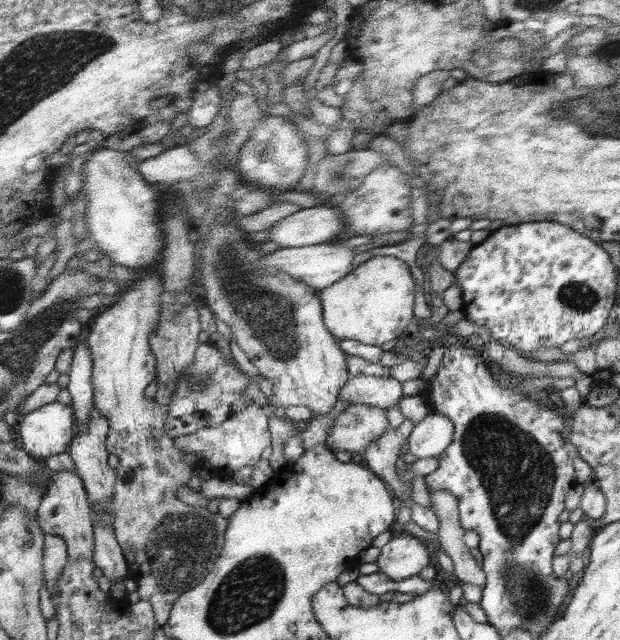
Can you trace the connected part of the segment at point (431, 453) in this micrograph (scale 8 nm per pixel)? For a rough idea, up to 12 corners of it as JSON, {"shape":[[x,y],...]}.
{"shape":[[429,412],[408,437],[417,459],[439,457],[454,441],[445,415]]}

